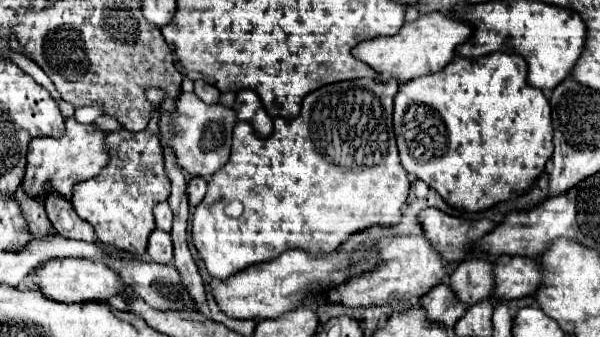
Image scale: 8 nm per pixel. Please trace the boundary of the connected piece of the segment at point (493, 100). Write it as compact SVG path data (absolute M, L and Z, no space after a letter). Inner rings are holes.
M490 53L484 57L476 57L476 59L456 57L444 69L440 69L432 75L422 75L420 79L410 79L408 83L402 83L394 97L394 135L398 141L402 167L408 173L422 179L432 189L436 189L448 205L452 205L456 209L464 209L464 211L484 211L484 209L500 203L502 199L508 201L512 195L520 195L520 193L528 191L532 187L532 183L544 173L544 165L552 157L552 119L550 119L548 99L544 97L544 93L540 89L528 85L526 75L528 75L528 65L524 63L524 57L508 55L508 53Z

